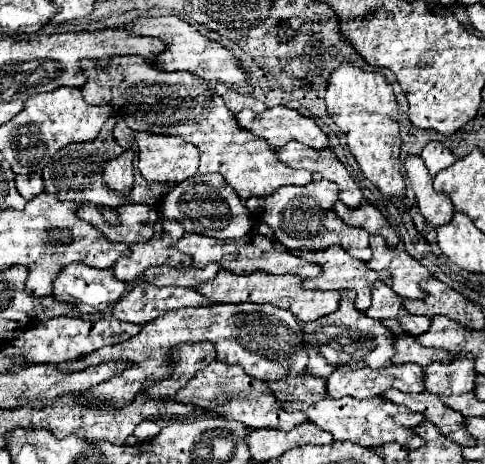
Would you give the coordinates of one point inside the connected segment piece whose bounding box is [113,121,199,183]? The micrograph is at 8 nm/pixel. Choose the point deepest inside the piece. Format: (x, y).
(171, 159)

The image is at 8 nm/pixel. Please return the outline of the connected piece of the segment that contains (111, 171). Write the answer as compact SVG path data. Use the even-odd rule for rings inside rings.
M123 151L117 159L109 161L103 169L103 177L109 189L121 191L121 193L129 193L133 187L133 153L131 151Z

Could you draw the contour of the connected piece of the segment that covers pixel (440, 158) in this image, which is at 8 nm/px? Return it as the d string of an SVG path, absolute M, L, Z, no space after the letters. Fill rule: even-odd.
M439 141L427 143L423 147L423 151L421 151L421 159L425 161L425 165L427 165L431 175L435 175L437 171L449 167L451 161L457 161L457 157L443 143L439 143Z

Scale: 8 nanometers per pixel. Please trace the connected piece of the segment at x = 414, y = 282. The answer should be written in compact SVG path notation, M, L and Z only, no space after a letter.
M371 235L371 249L373 249L373 259L367 261L367 265L377 271L387 269L393 275L391 287L397 295L405 299L419 299L427 295L423 293L423 289L419 289L421 281L427 281L427 277L431 277L425 265L421 265L403 249L387 247L383 237L379 235Z

